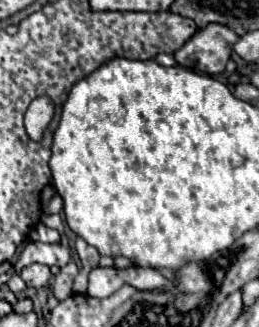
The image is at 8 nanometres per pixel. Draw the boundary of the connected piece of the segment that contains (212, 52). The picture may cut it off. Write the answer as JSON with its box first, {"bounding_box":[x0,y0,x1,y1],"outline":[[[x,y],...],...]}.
{"bounding_box":[173,23,239,75],"outline":[[[211,23],[205,29],[199,29],[179,51],[175,51],[173,57],[187,69],[217,75],[225,71],[231,47],[237,39],[239,37],[229,27]]]}

